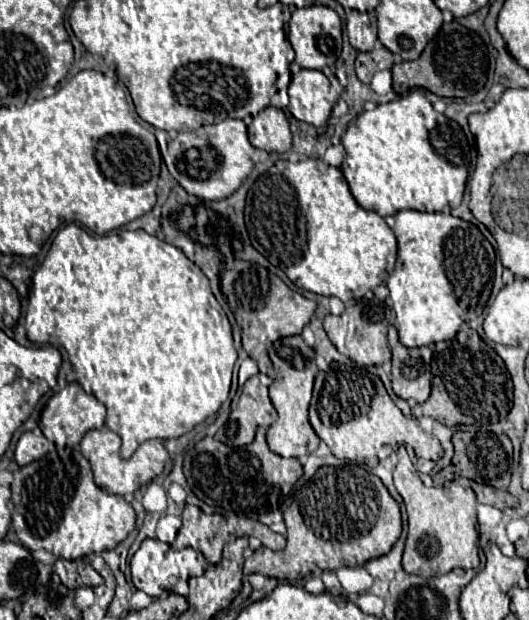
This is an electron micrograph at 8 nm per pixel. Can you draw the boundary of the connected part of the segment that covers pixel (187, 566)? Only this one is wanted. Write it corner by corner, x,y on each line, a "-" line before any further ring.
145,539
131,559
131,579
133,585
145,591
149,597
159,597
159,590
171,591
179,580
186,582
192,576
203,575
206,563
204,556
190,547
175,550
159,539

